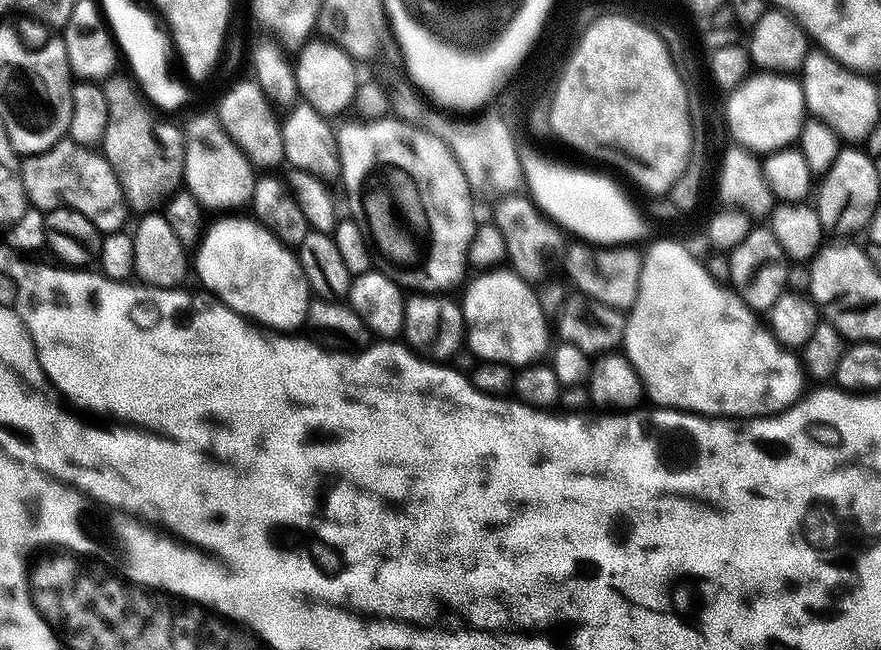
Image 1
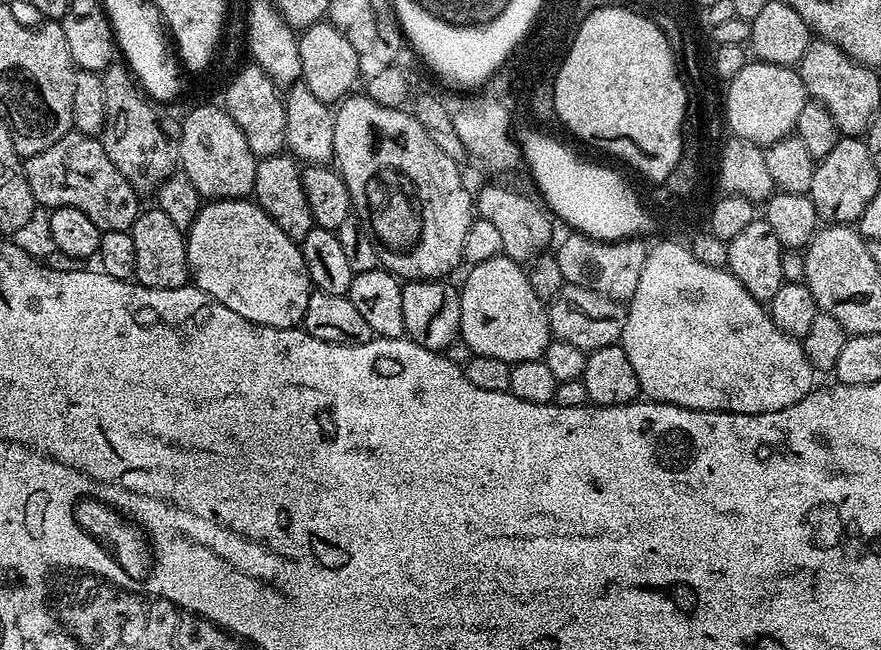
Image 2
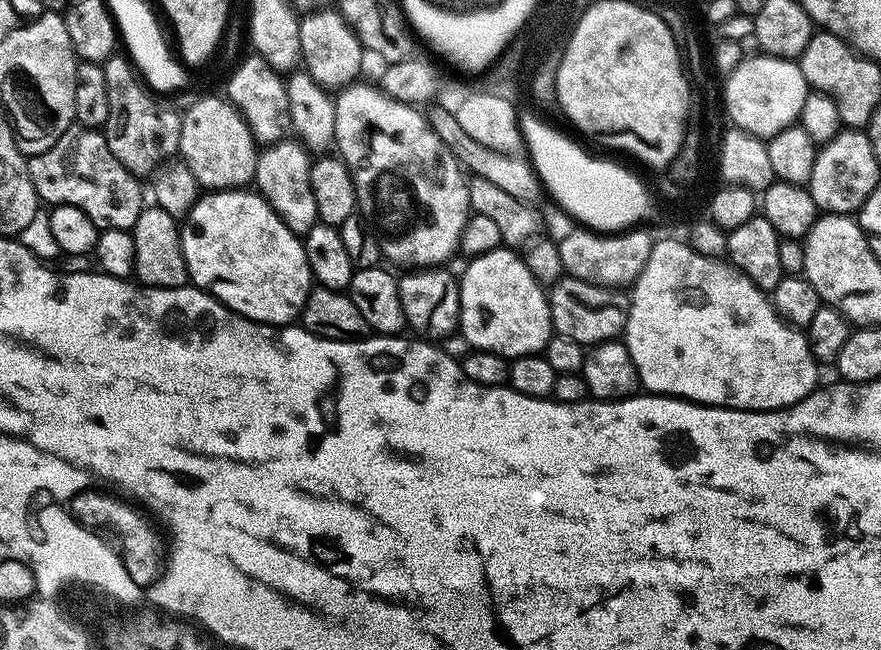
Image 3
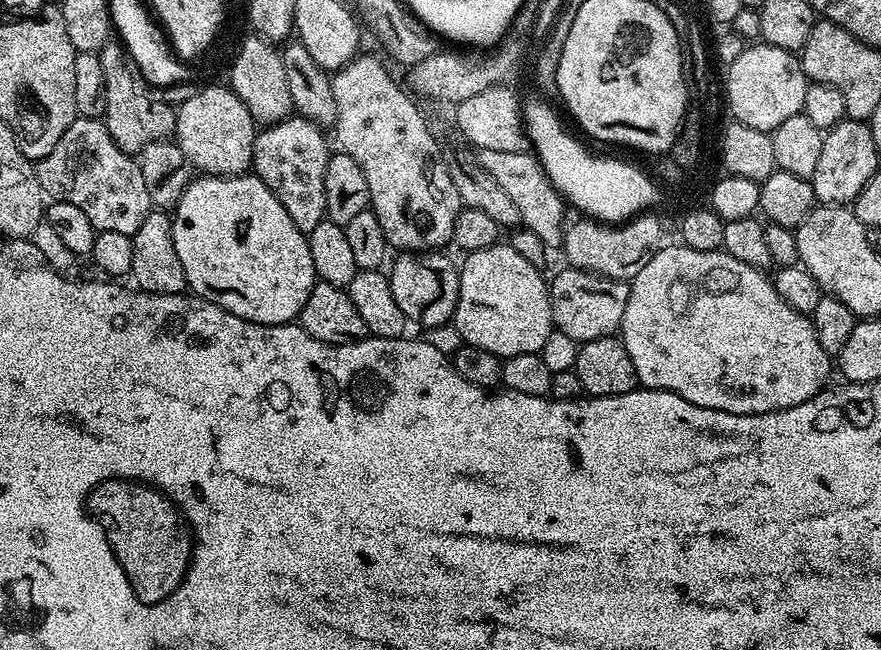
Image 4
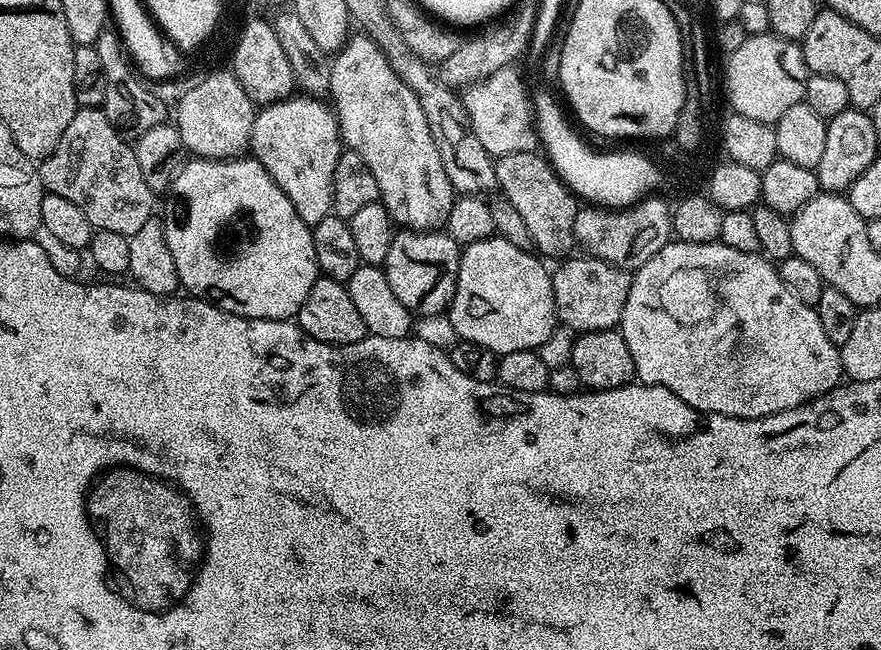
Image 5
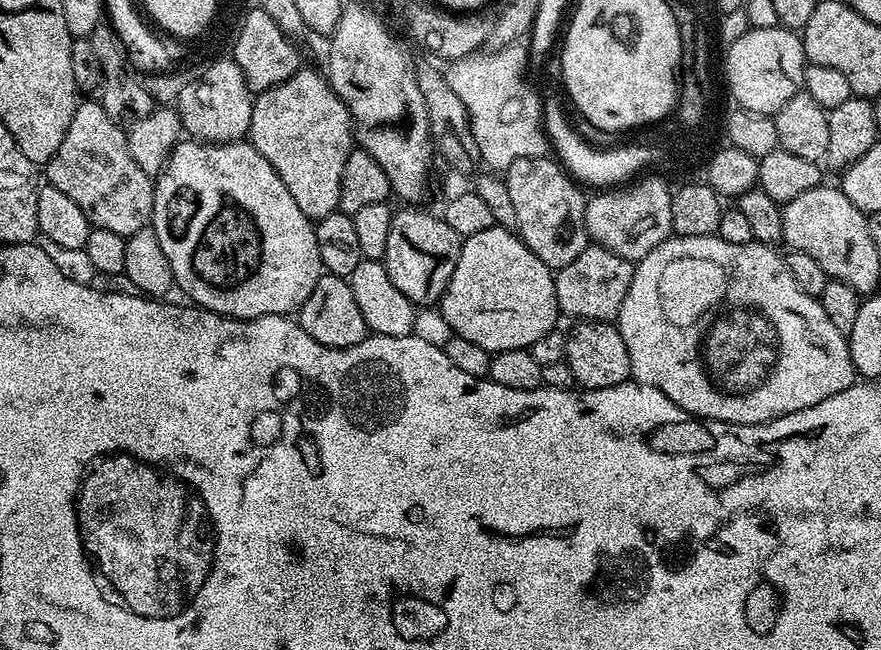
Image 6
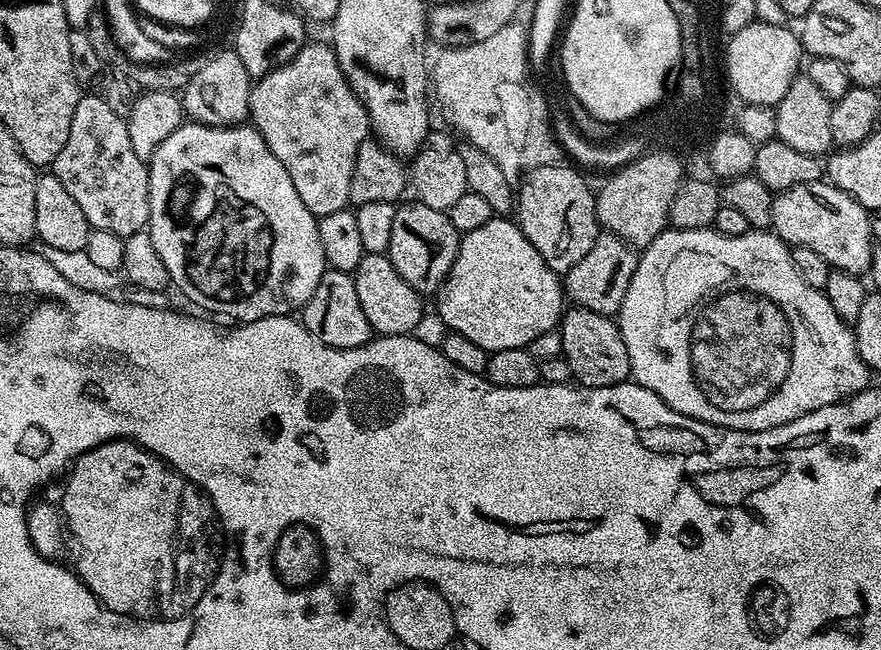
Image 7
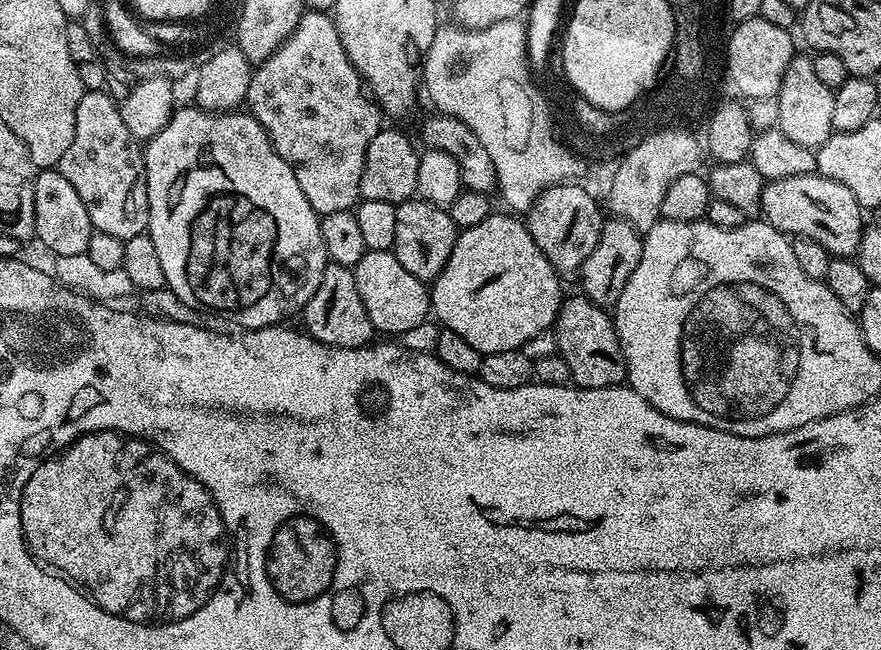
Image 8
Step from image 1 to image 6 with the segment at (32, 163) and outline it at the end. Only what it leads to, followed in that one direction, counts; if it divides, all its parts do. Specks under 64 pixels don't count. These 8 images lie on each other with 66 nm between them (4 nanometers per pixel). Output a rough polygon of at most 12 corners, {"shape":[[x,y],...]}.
{"shape":[[81,99],[47,183],[93,228],[149,227],[154,180],[99,99]]}

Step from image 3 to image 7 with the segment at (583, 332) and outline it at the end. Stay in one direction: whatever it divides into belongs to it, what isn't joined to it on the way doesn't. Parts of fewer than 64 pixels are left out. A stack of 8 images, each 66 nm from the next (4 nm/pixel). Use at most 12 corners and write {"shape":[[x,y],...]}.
{"shape":[[601,231],[563,273],[565,297],[617,315],[637,249]]}

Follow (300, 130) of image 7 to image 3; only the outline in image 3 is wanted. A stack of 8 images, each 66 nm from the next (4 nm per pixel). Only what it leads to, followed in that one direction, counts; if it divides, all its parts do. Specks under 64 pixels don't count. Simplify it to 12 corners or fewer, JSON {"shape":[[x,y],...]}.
{"shape":[[296,138],[261,147],[255,191],[301,238],[320,218],[313,157]]}

